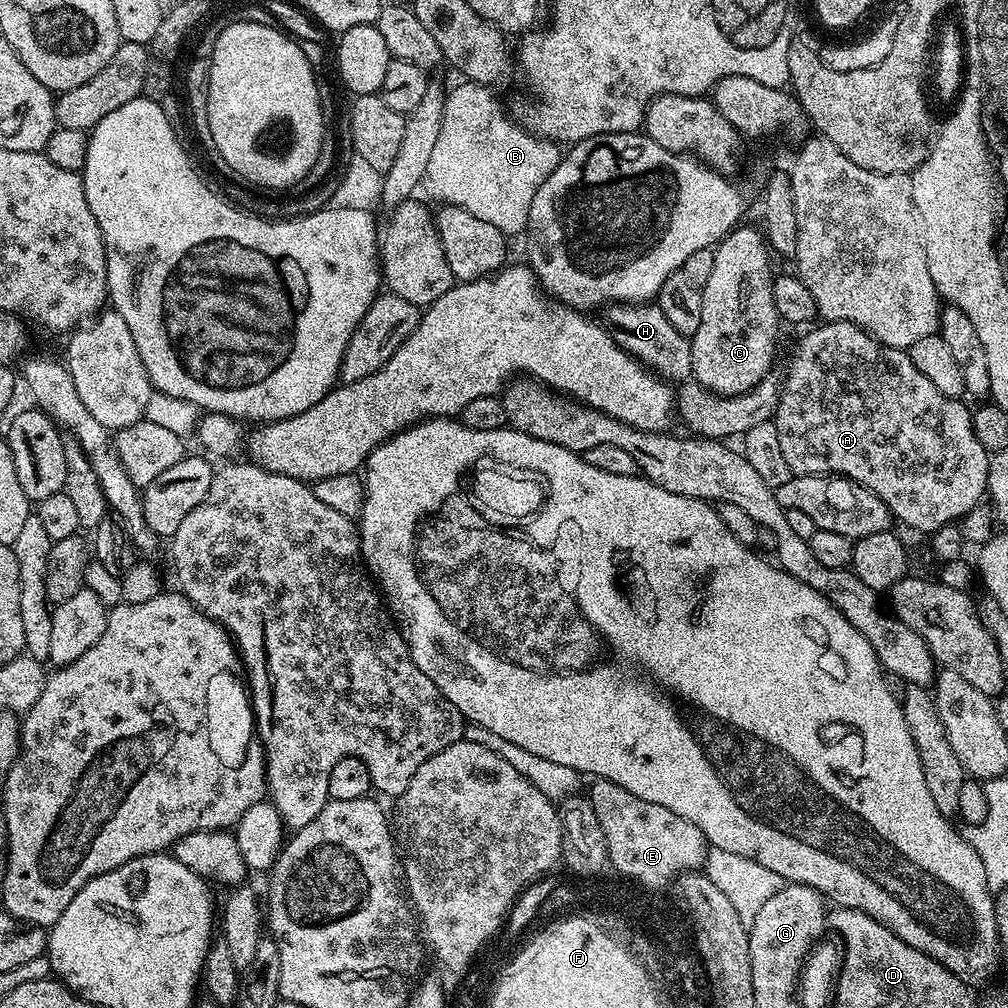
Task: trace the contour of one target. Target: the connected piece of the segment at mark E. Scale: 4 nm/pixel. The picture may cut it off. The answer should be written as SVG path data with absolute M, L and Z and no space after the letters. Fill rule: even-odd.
M593 779L591 783L587 798L596 804L596 813L604 820L604 832L612 840L612 861L620 864L621 870L632 872L640 880L656 880L668 886L683 872L703 869L710 845L694 822L674 814L674 810L666 810L666 806L637 798L630 790L622 790L622 786L609 780Z

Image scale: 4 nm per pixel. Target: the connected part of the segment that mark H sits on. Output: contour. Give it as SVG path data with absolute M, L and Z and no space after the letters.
M655 302L642 304L618 304L607 309L608 317L602 320L605 328L639 363L652 369L658 376L669 382L684 382L692 376L692 341L678 334L674 326L662 314Z

